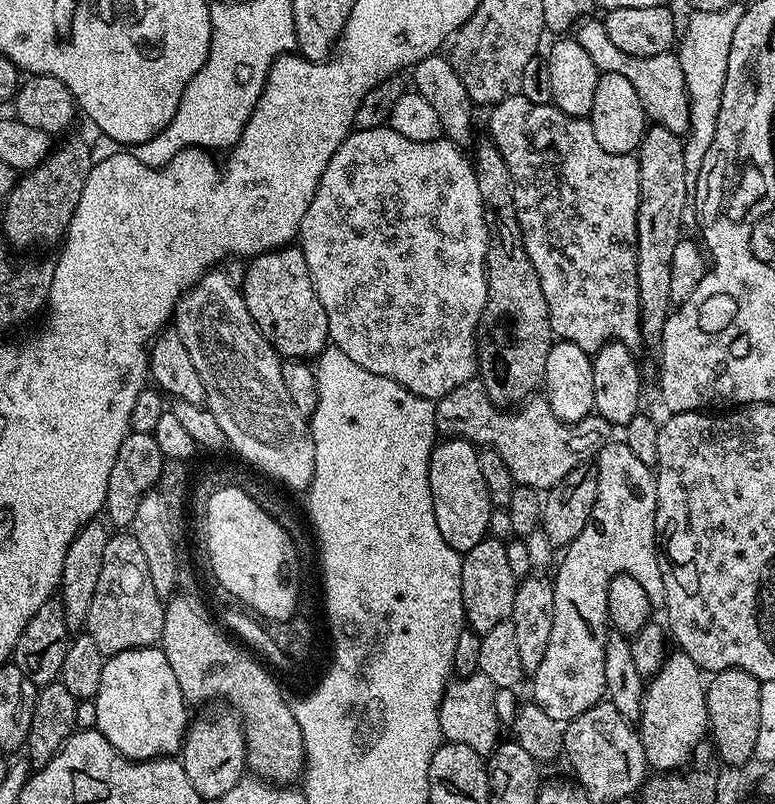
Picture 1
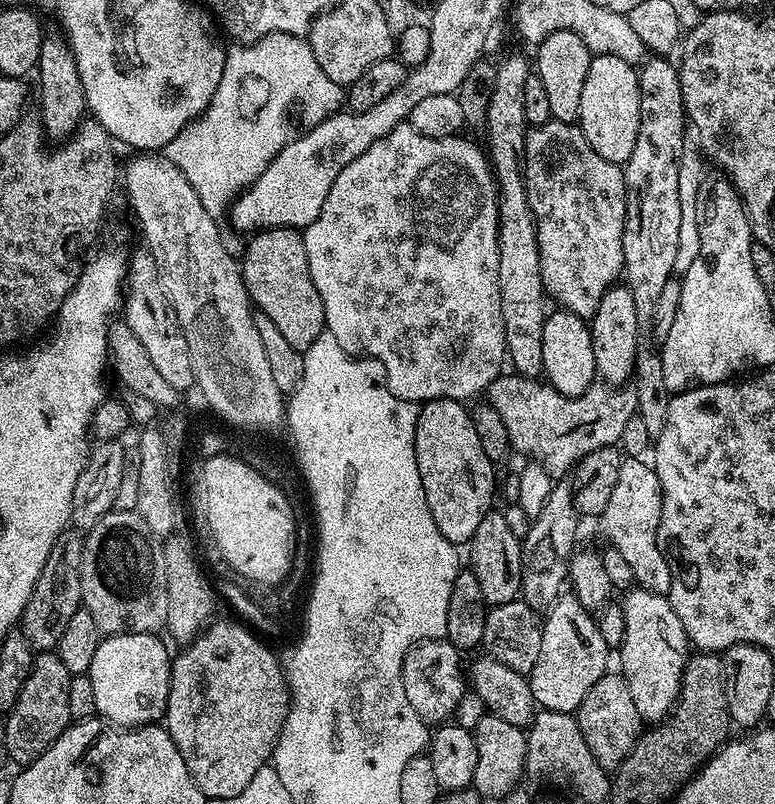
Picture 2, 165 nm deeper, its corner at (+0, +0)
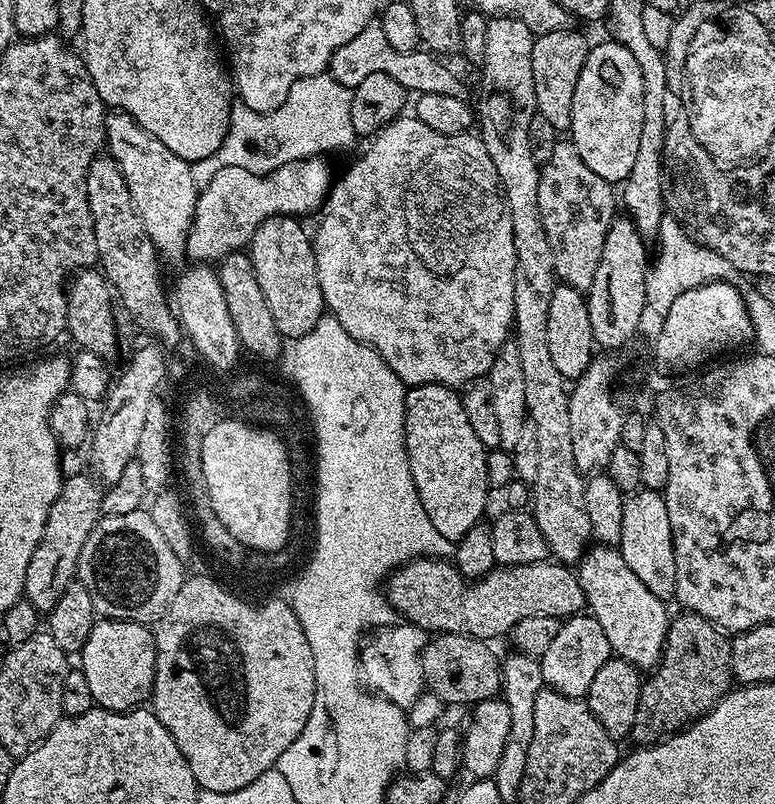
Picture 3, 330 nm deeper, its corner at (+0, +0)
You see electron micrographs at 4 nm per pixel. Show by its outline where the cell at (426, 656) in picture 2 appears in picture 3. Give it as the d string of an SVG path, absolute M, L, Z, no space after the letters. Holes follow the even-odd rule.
M396 622L384 626L372 641L365 643L360 650L360 674L363 683L377 696L394 702L402 709L409 709L420 695L426 691L420 651L430 639L424 629L407 622Z

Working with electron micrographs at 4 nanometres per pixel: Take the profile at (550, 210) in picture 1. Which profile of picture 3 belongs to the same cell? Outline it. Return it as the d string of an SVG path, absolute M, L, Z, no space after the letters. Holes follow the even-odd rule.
M558 142L554 146L554 154L550 154L540 169L538 210L554 254L557 281L587 293L606 246L606 234L618 216L617 189L598 178L598 174L582 162L582 154L578 154L571 142Z

